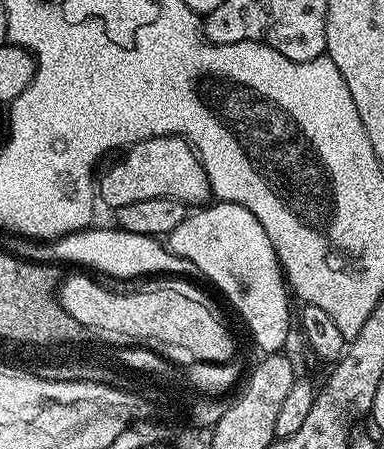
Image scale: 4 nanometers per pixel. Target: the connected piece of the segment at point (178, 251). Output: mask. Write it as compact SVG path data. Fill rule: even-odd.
M213 202L193 210L166 237L166 246L178 257L192 261L200 270L203 278L208 278L226 298L232 307L244 318L252 339L264 353L280 353L285 350L288 330L292 323L294 307L288 304L290 287L280 258L276 255L266 229L258 225L258 217L242 205ZM213 206L213 207L212 207Z

